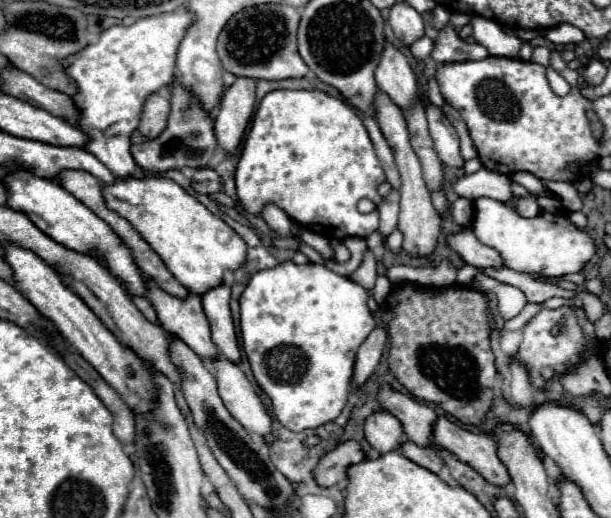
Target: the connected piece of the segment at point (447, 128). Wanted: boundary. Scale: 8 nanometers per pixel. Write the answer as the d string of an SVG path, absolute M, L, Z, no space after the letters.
M432 105L426 107L426 115L428 115L430 137L434 141L434 151L438 153L440 161L450 167L462 167L464 159L460 155L460 145L458 145L458 139L454 137L452 123L448 123L442 109Z

